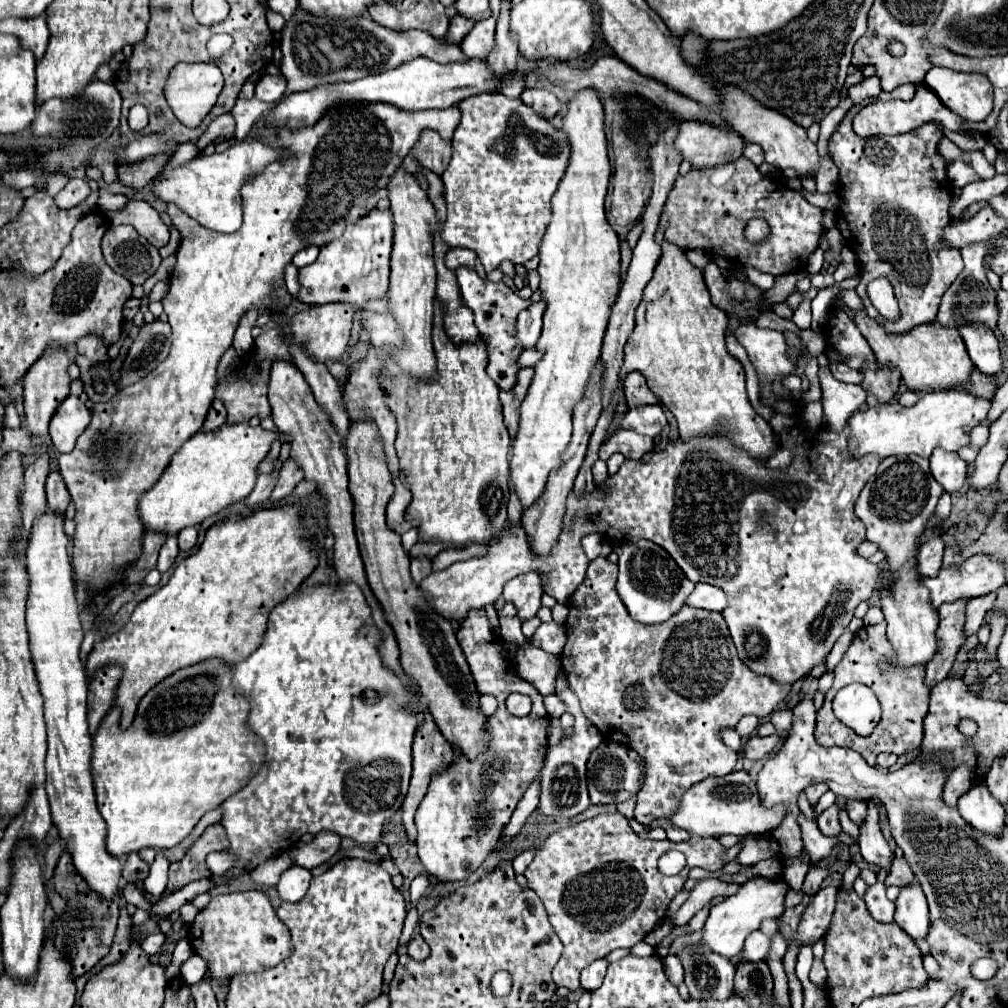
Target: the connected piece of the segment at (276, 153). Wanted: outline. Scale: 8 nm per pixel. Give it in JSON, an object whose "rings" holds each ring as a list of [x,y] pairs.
{"rings":[[[245,138],[225,148],[223,152],[213,152],[211,156],[197,156],[183,168],[165,170],[157,176],[155,194],[165,202],[175,202],[185,214],[217,232],[235,232],[243,224],[243,198],[241,188],[261,174],[269,164],[291,156],[287,148],[271,148],[261,140]]]}

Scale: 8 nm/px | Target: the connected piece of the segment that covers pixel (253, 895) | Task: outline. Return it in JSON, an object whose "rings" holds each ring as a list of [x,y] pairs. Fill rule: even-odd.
{"rings":[[[259,890],[213,896],[195,922],[189,924],[187,940],[195,954],[207,962],[207,972],[215,980],[229,982],[237,974],[267,970],[291,954],[291,936],[277,918],[267,894]]]}

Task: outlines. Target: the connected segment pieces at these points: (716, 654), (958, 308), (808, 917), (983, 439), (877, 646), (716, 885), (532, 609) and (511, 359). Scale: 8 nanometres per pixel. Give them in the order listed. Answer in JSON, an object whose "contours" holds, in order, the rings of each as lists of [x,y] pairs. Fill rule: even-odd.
{"contours":[[[[599,556],[595,560],[589,562],[589,568],[587,568],[587,574],[585,574],[585,580],[583,584],[577,588],[575,596],[571,596],[571,600],[567,602],[569,606],[569,618],[565,622],[565,630],[567,630],[567,644],[561,652],[561,666],[567,674],[567,682],[569,682],[569,688],[571,692],[579,698],[581,702],[581,710],[585,714],[585,718],[601,732],[601,736],[605,740],[613,740],[617,744],[623,744],[631,750],[635,750],[643,762],[645,762],[645,784],[641,788],[641,792],[637,794],[637,806],[635,806],[635,820],[641,822],[641,824],[651,824],[655,822],[657,818],[665,818],[667,812],[671,812],[671,808],[675,808],[675,804],[679,802],[679,796],[683,796],[683,792],[691,786],[691,784],[697,784],[699,780],[707,778],[707,776],[723,776],[723,774],[729,774],[733,768],[735,768],[735,762],[737,762],[737,754],[727,748],[721,740],[721,732],[725,728],[735,728],[737,722],[747,716],[747,714],[753,714],[757,716],[759,720],[765,720],[769,714],[773,714],[777,710],[777,706],[787,698],[789,690],[785,686],[785,692],[783,692],[783,686],[781,684],[775,684],[769,676],[759,676],[755,672],[751,672],[745,664],[741,664],[739,656],[737,656],[737,650],[735,650],[735,644],[729,636],[729,628],[725,624],[725,618],[721,612],[711,612],[711,610],[701,610],[701,608],[691,608],[691,606],[683,606],[681,612],[677,612],[675,616],[671,616],[671,620],[663,622],[663,624],[655,624],[655,626],[645,626],[645,624],[639,624],[635,620],[631,620],[627,608],[623,606],[617,590],[615,590],[615,582],[617,582],[617,564],[609,562],[607,558]]],[[[973,242],[961,248],[961,256],[965,262],[963,272],[957,276],[957,280],[949,286],[949,290],[943,294],[939,312],[935,316],[935,322],[941,324],[943,328],[961,328],[967,324],[979,324],[985,326],[989,330],[997,328],[997,320],[999,320],[999,310],[995,304],[995,290],[989,286],[989,280],[985,276],[985,256],[993,250],[993,242]]],[[[835,886],[821,888],[813,896],[811,904],[805,908],[803,920],[795,934],[795,938],[799,940],[801,946],[807,942],[817,942],[829,928],[829,922],[831,922],[833,910],[835,910],[835,902],[837,902],[837,890],[839,888],[835,888]]],[[[978,425],[970,433],[970,447],[981,448],[987,443],[989,436],[989,428],[983,425]]],[[[885,622],[875,624],[875,626],[863,626],[863,630],[855,634],[843,660],[833,670],[833,674],[835,674],[833,686],[825,694],[823,708],[819,710],[819,716],[817,716],[819,726],[827,722],[829,730],[815,730],[817,742],[823,746],[851,748],[851,750],[859,752],[871,766],[875,766],[875,758],[881,752],[903,754],[909,748],[917,748],[923,740],[923,718],[927,716],[927,706],[929,706],[929,690],[923,684],[923,672],[925,672],[925,668],[907,668],[907,672],[899,672],[899,668],[895,668],[895,654],[891,652],[891,646],[885,638]],[[853,680],[859,680],[859,682],[871,686],[871,690],[879,696],[881,706],[883,706],[883,714],[881,714],[877,728],[873,730],[873,734],[869,734],[865,738],[855,734],[851,728],[839,724],[831,712],[831,700],[833,700],[835,692],[839,688],[843,688],[843,684],[849,684]],[[831,724],[839,724],[839,726],[831,726]]],[[[717,878],[711,880],[699,880],[695,884],[695,888],[689,892],[689,898],[685,900],[685,904],[679,908],[679,912],[671,918],[671,922],[675,926],[685,926],[703,906],[709,904],[711,898],[715,896],[731,896],[733,892],[737,892],[743,884],[737,882],[723,882]]],[[[537,572],[515,576],[503,588],[505,602],[511,602],[517,608],[517,618],[521,622],[525,622],[537,614],[537,610],[541,608],[541,594],[543,592],[539,592],[539,574]]],[[[469,268],[455,270],[455,276],[457,276],[459,288],[461,288],[463,302],[467,306],[471,306],[471,310],[475,314],[475,326],[487,344],[487,352],[489,352],[487,374],[501,390],[507,390],[515,384],[515,374],[519,372],[517,358],[523,352],[523,348],[519,348],[519,344],[515,344],[515,316],[523,308],[529,308],[531,300],[519,298],[505,282],[495,284],[491,280],[479,278],[477,272],[469,272]]]]}

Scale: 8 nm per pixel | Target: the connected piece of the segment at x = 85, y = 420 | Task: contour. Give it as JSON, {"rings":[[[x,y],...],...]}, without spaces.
{"rings":[[[69,396],[59,412],[55,412],[51,420],[51,440],[59,452],[71,452],[79,434],[87,428],[91,420],[91,412],[87,406],[77,398]]]}

